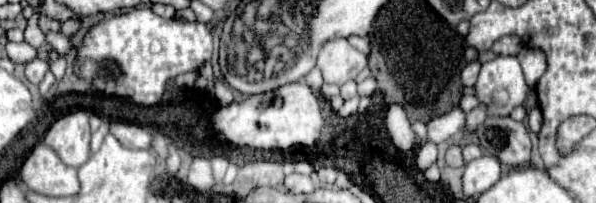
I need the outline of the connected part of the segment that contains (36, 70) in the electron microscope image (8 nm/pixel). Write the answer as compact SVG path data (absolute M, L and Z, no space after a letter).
M33 59L31 63L27 63L25 77L27 77L31 83L37 85L37 83L43 79L43 75L45 75L47 69L49 69L49 65L47 65L45 61L41 61L41 59Z

